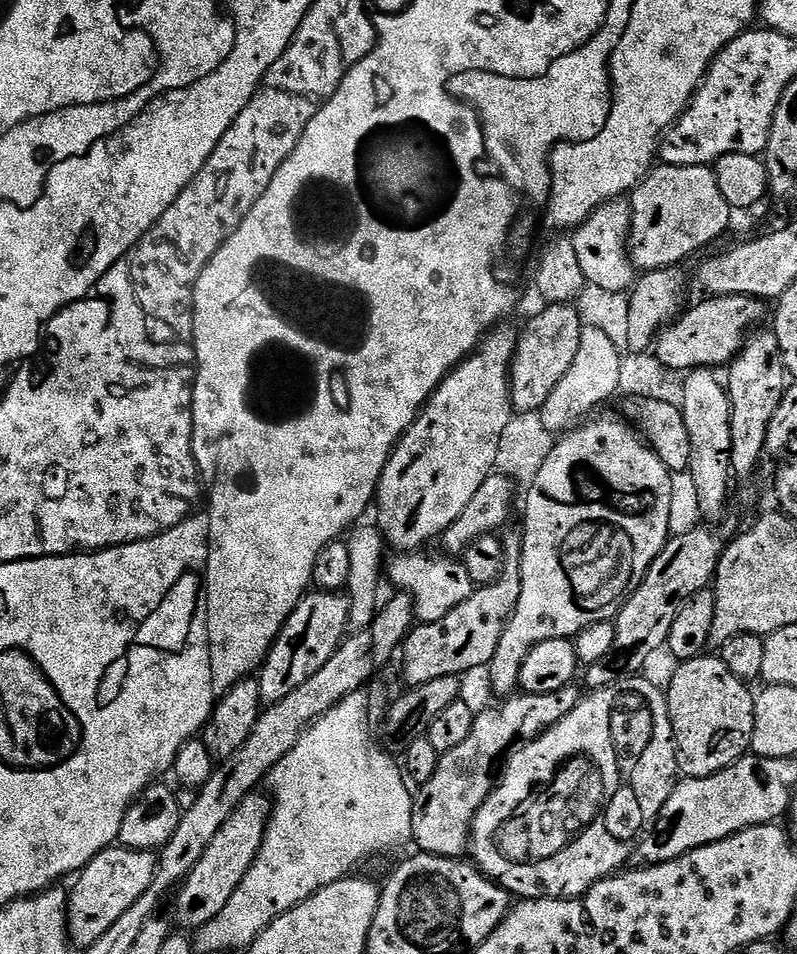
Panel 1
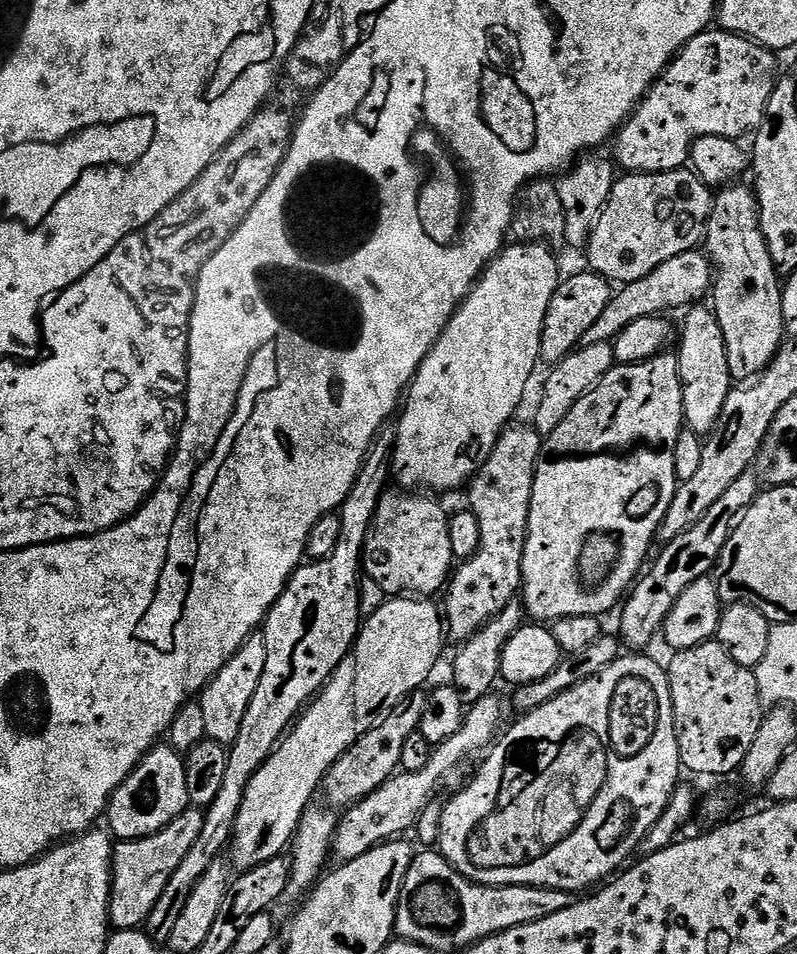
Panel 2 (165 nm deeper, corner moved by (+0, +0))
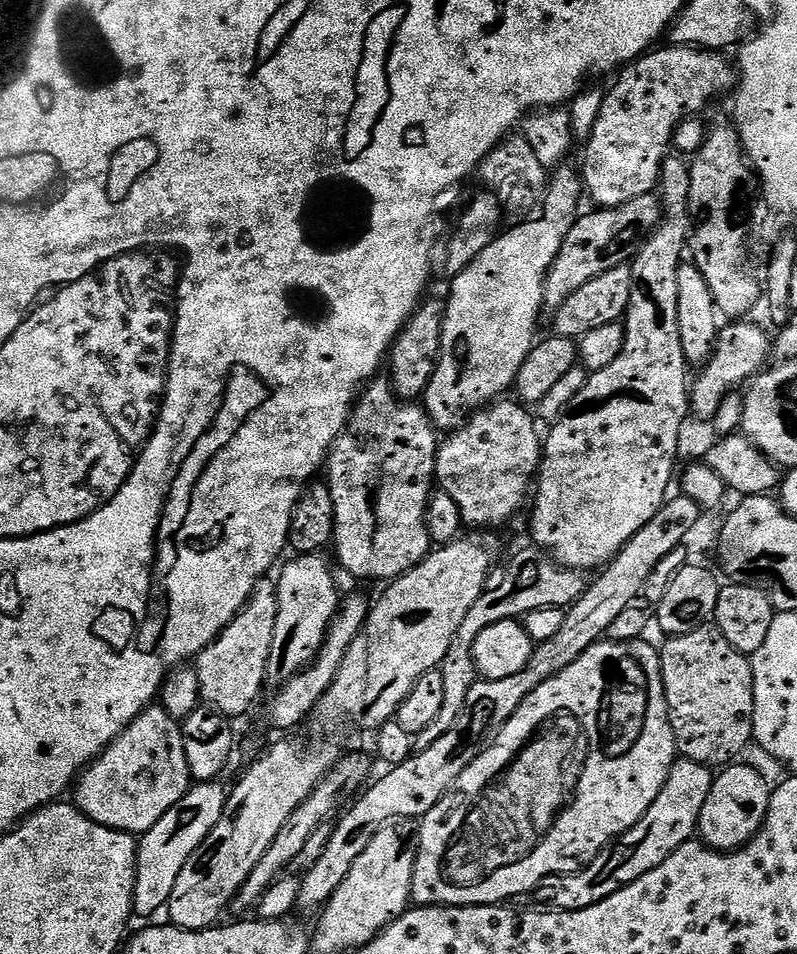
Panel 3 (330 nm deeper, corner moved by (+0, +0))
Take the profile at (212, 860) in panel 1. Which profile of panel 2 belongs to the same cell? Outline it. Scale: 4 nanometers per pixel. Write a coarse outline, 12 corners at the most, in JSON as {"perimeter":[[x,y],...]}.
{"perimeter":[[388,598],[250,778],[230,841],[248,872],[291,845],[324,777],[425,687],[428,598]]}

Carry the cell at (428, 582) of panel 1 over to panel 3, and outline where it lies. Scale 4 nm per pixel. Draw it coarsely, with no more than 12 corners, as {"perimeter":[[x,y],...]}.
{"perimeter":[[387,379],[332,445],[339,567],[391,582],[433,551],[437,429]]}

